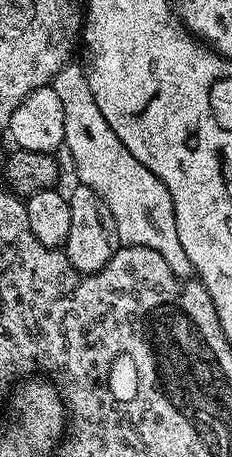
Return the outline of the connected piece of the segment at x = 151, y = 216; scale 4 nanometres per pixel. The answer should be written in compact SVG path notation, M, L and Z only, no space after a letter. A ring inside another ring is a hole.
M69 64L61 68L55 76L54 89L58 92L58 100L62 100L63 149L68 150L69 156L72 157L72 166L76 169L75 181L81 186L98 192L98 196L102 196L106 208L110 208L110 212L114 216L117 239L123 245L150 248L154 252L158 252L158 256L162 256L162 260L166 260L166 264L170 264L170 272L174 272L174 276L185 280L191 279L194 271L190 259L186 256L186 252L178 240L178 224L174 216L174 204L166 184L162 184L162 180L158 180L158 176L154 176L154 172L150 172L142 164L138 164L138 160L134 160L134 156L130 156L130 152L124 147L122 140L118 140L118 136L114 134L114 128L110 128L110 124L106 124L106 116L102 116L102 112L98 112L98 104L94 104L90 84L84 75L84 66Z

